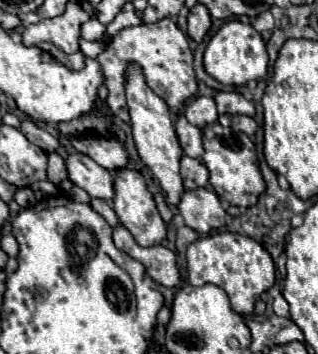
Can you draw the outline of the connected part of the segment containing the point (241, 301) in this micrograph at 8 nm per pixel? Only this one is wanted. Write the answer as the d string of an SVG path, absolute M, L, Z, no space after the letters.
M217 231L207 237L199 237L187 249L187 271L191 285L217 285L231 301L233 311L241 315L253 313L257 297L275 285L275 265L269 251L247 235L237 235L229 231Z

